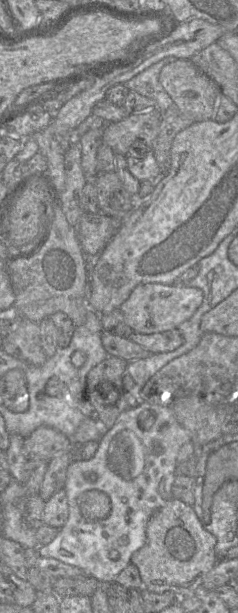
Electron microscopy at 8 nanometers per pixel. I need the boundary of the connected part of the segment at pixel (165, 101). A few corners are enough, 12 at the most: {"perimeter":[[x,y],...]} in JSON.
{"perimeter":[[164,58],[125,85],[154,100],[165,112],[174,102],[160,84],[163,67],[176,60]]}

